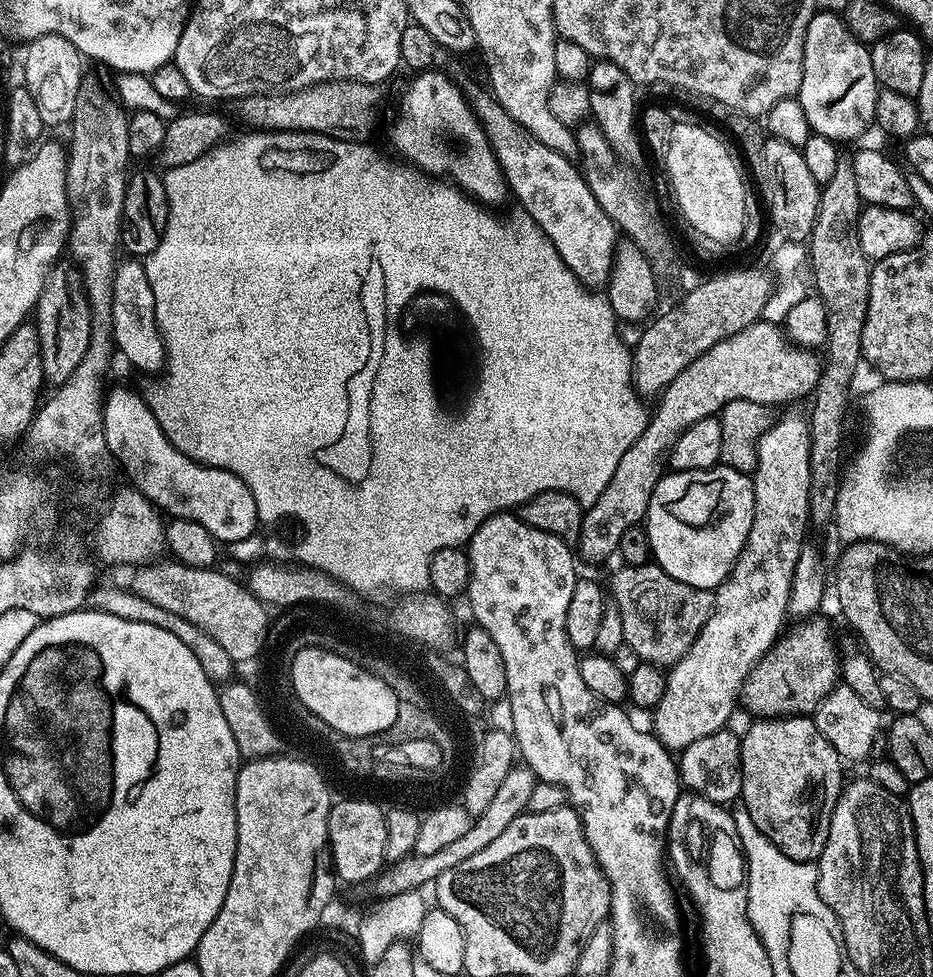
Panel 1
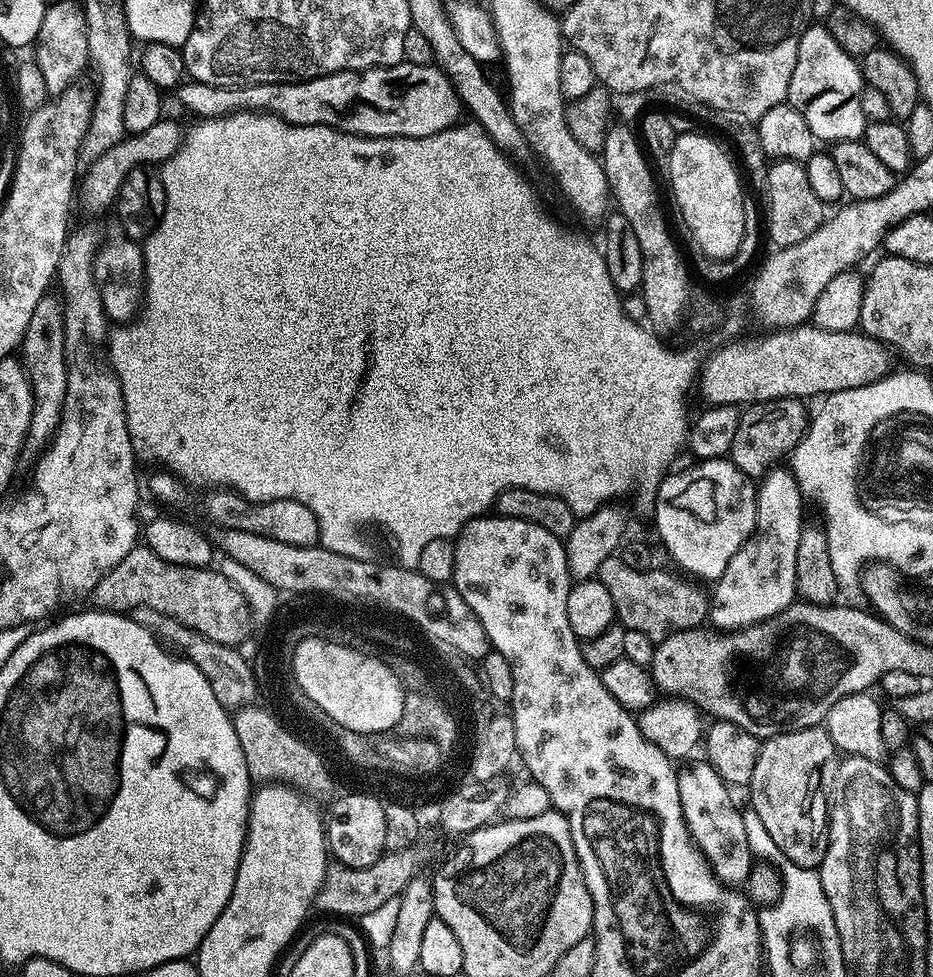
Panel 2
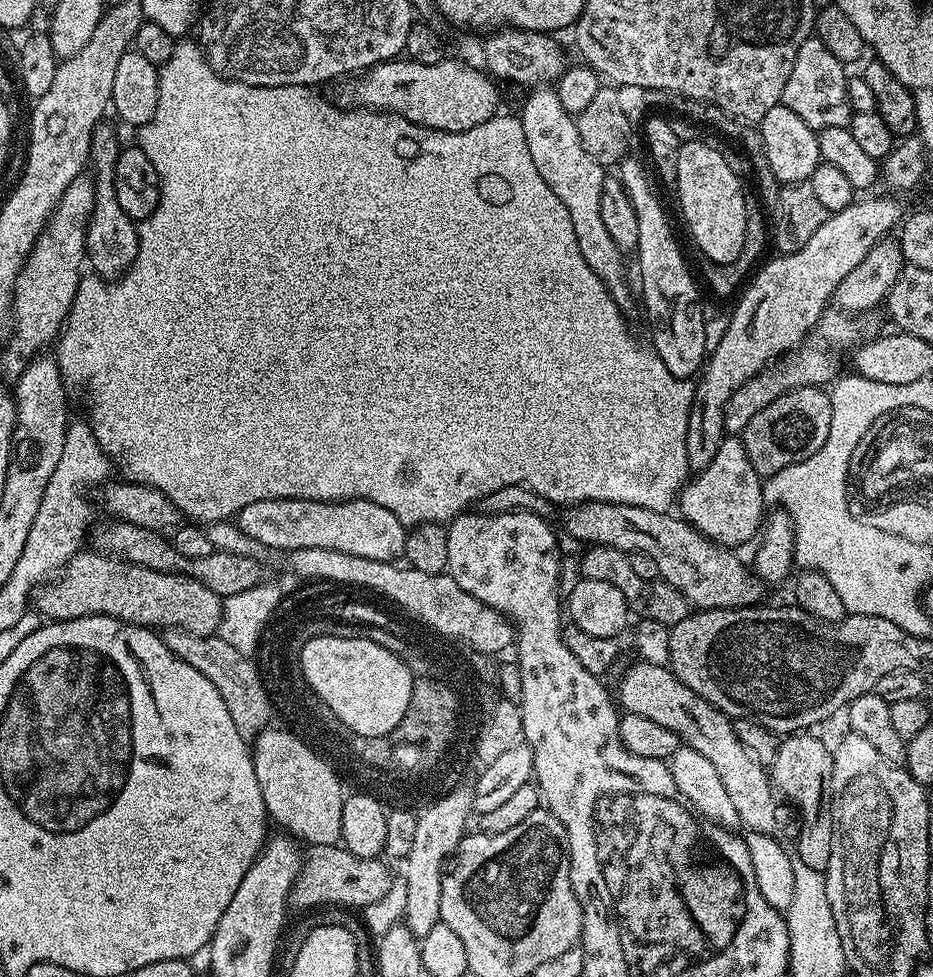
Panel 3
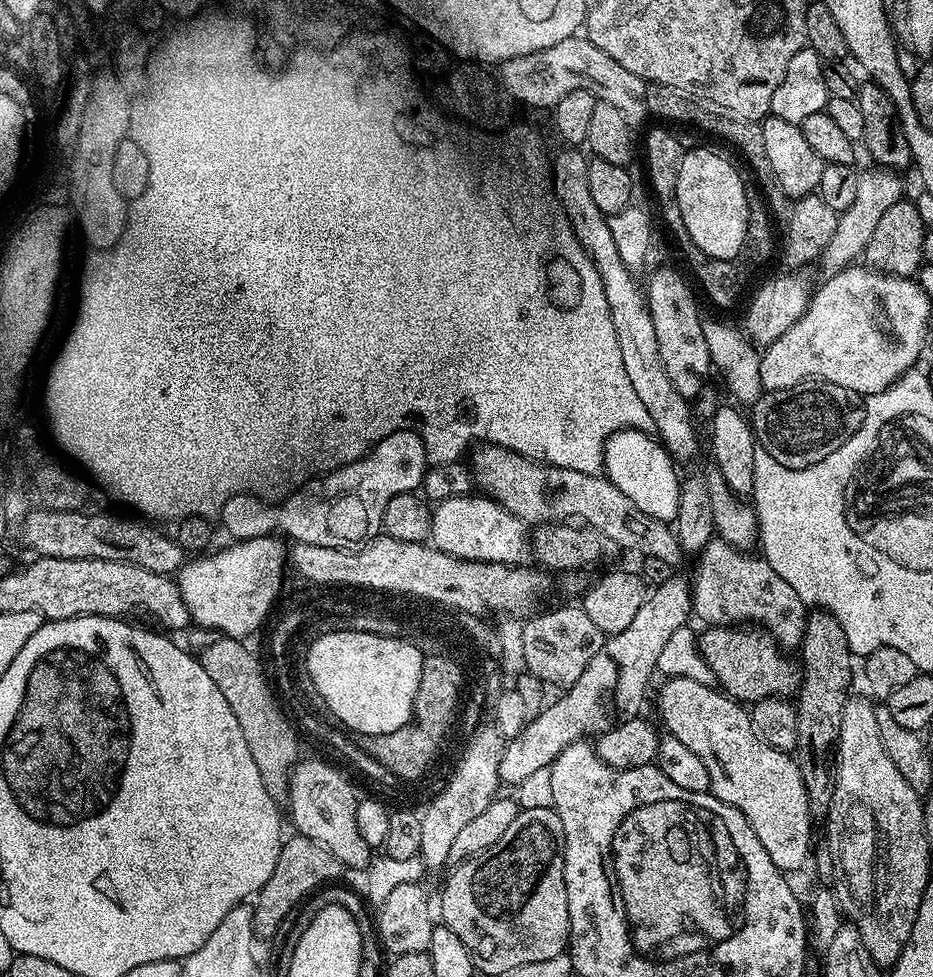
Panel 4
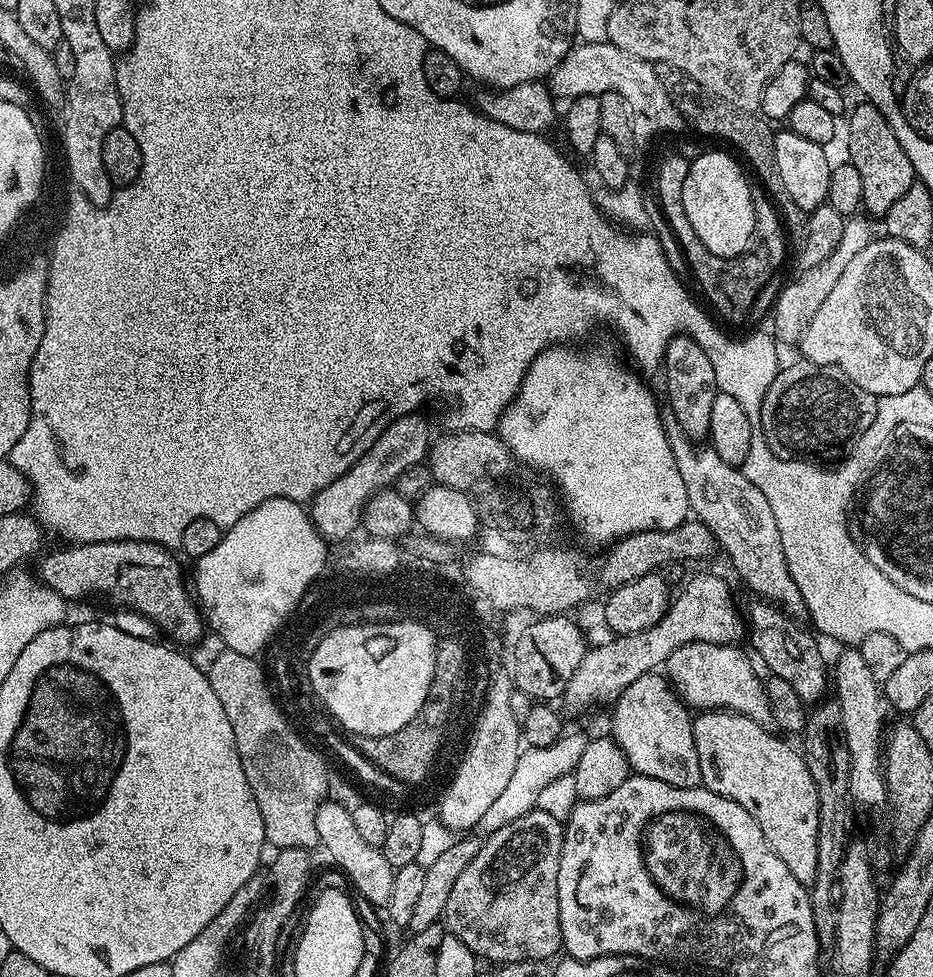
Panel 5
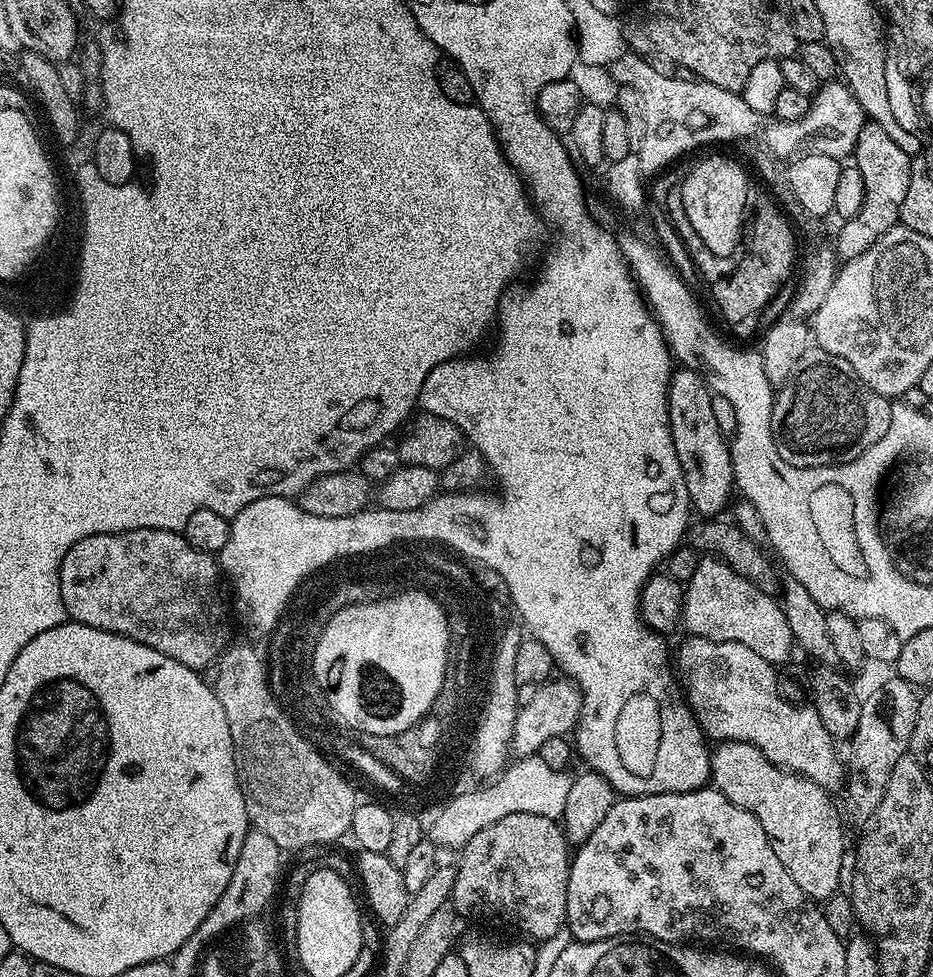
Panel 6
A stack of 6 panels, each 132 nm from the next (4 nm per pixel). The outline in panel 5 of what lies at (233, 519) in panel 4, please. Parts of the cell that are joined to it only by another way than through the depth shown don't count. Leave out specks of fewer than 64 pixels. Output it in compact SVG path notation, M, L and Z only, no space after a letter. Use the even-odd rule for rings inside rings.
M419 416L394 421L372 443L370 450L366 450L366 454L362 454L358 462L350 466L350 470L346 470L346 474L330 482L330 486L326 486L317 496L312 497L310 501L312 523L316 525L316 529L320 531L325 541L344 540L355 528L359 529L364 508L370 500L380 491L391 489L398 477L406 474L406 470L410 470L410 466L427 461L430 447L428 420L424 416ZM416 418L417 420L412 420Z

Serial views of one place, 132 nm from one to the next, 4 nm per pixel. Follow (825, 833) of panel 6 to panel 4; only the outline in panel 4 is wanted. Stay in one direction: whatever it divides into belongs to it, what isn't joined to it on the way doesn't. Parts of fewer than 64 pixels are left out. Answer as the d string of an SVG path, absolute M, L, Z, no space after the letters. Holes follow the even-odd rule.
M667 677L663 681L660 693L656 696L656 708L660 711L659 723L665 724L667 735L678 738L686 750L698 754L702 758L702 766L706 766L706 774L710 774L710 791L724 804L740 809L740 813L750 822L754 834L758 834L758 842L766 846L766 854L770 854L770 862L778 866L781 872L793 874L804 863L809 863L813 851L812 823L814 817L810 810L810 802L806 794L806 786L802 782L800 767L789 753L770 746L759 736L752 725L749 709L741 701L724 695L719 687L702 682L694 682L694 678Z

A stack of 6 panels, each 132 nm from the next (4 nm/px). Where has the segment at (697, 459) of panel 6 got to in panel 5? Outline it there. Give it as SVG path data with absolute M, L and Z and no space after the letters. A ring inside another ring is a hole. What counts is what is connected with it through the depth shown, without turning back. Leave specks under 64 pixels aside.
M688 334L678 335L668 343L668 349L664 352L662 369L664 368L664 388L668 391L666 406L678 418L678 422L689 436L704 438L710 430L710 413L718 391L718 368L709 349L707 352L698 341L691 340L692 338Z

